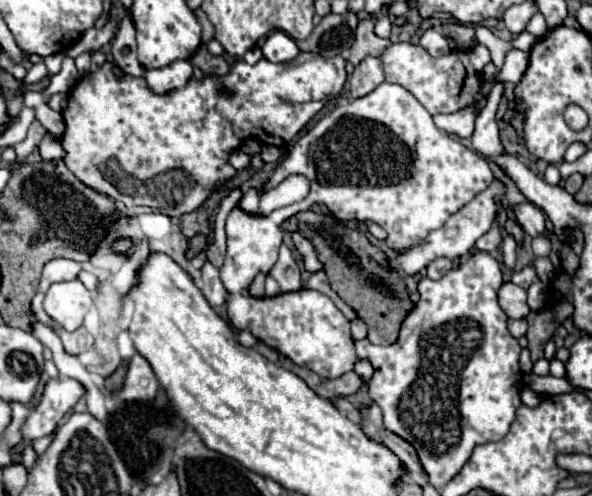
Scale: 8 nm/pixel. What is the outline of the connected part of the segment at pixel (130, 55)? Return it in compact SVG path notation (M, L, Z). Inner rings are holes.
M128 16L122 18L118 26L118 32L112 44L112 56L114 56L116 66L120 66L124 72L138 76L138 78L144 76L146 70L136 58L136 28Z

